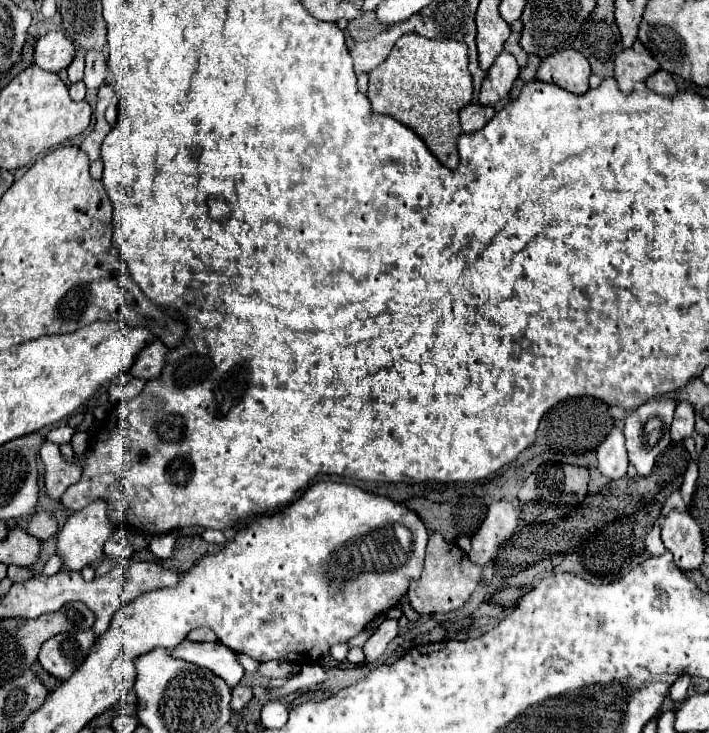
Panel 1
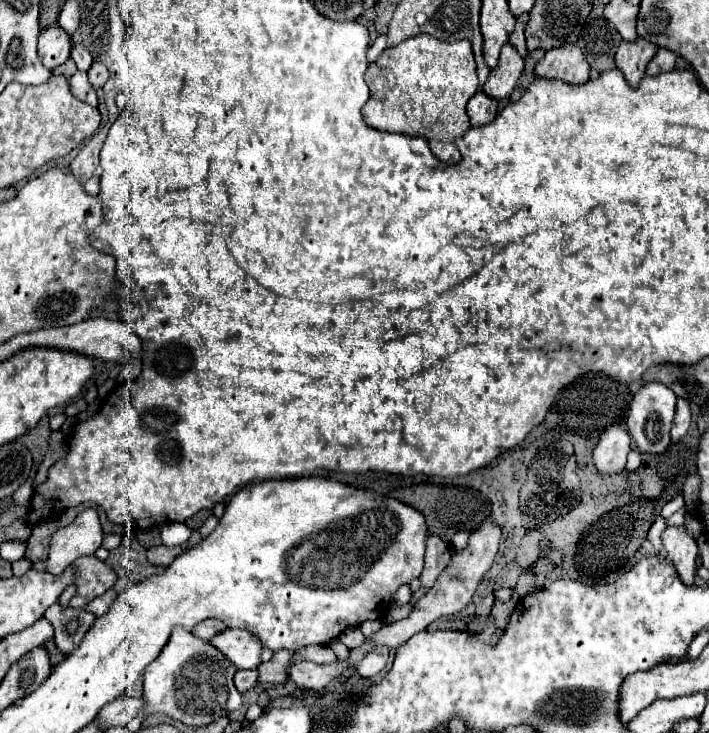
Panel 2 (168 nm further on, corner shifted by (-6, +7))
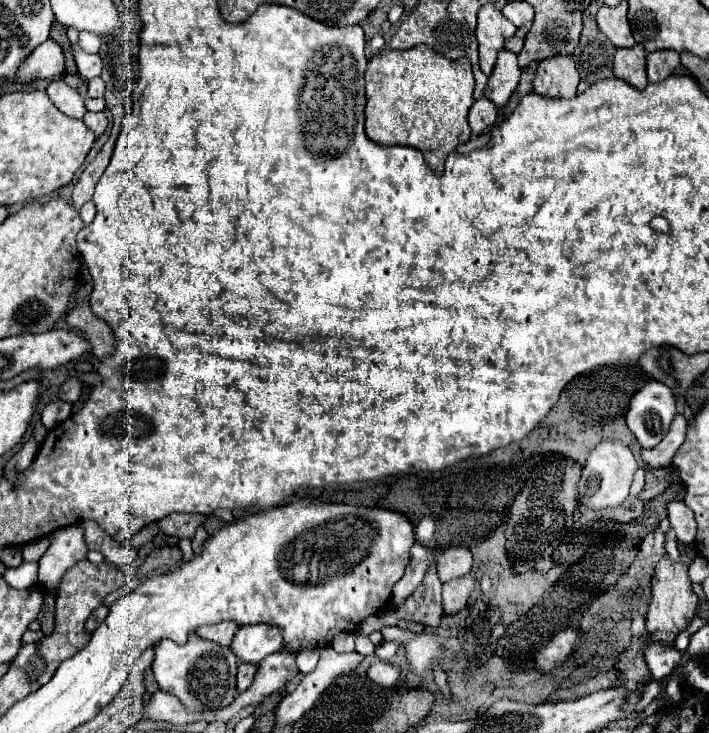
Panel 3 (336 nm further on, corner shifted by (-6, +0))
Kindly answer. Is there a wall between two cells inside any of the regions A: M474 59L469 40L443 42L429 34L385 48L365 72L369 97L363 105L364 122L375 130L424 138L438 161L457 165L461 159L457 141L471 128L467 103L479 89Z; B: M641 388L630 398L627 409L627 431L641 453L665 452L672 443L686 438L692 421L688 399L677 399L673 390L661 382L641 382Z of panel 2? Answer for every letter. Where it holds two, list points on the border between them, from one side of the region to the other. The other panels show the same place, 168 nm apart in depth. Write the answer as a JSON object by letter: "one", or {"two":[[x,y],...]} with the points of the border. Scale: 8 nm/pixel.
{"A":"one","B":{"two":[[677,399],[670,426],[670,440],[672,442]]}}

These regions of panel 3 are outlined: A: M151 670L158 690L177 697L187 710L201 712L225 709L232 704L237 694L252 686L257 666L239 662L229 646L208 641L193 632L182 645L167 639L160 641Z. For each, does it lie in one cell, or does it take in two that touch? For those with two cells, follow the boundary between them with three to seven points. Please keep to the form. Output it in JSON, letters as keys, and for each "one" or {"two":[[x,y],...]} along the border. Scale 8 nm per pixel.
{"A":{"two":[[239,662],[235,674],[237,693]]}}

